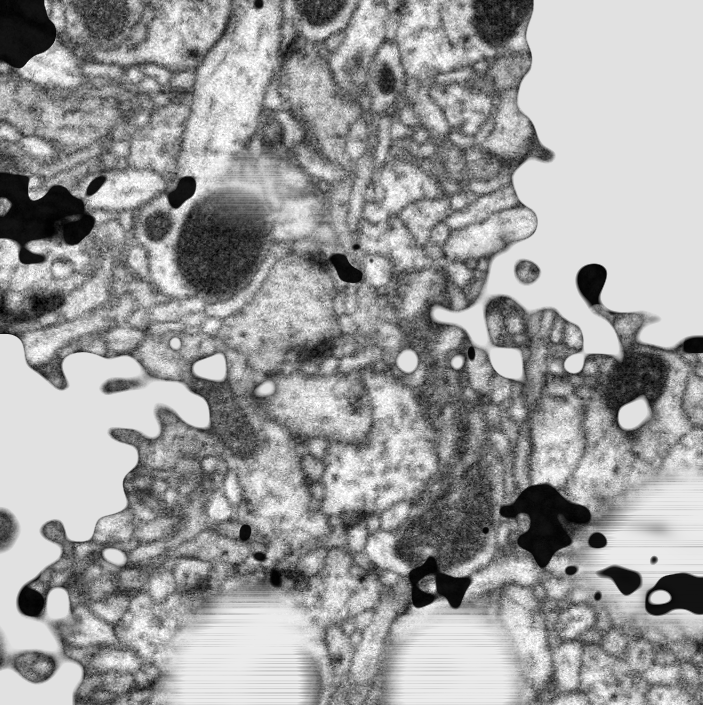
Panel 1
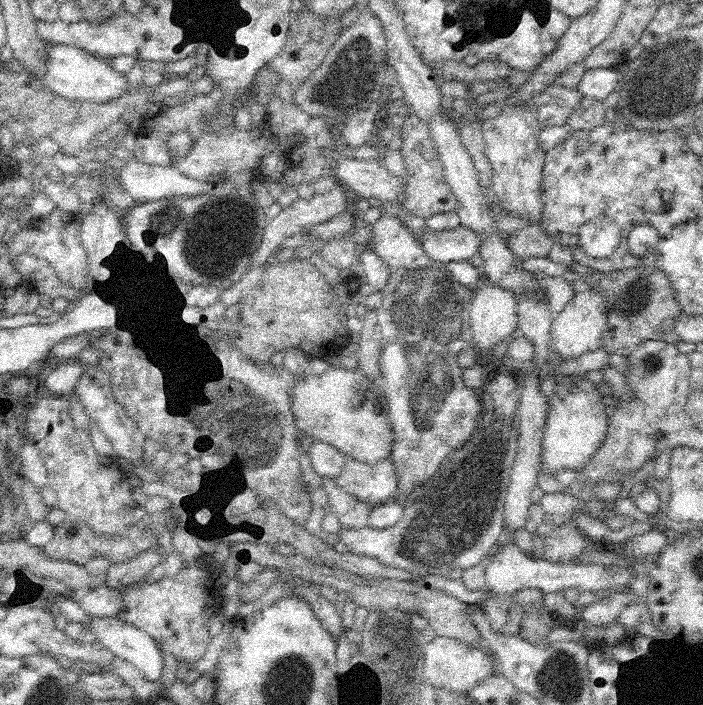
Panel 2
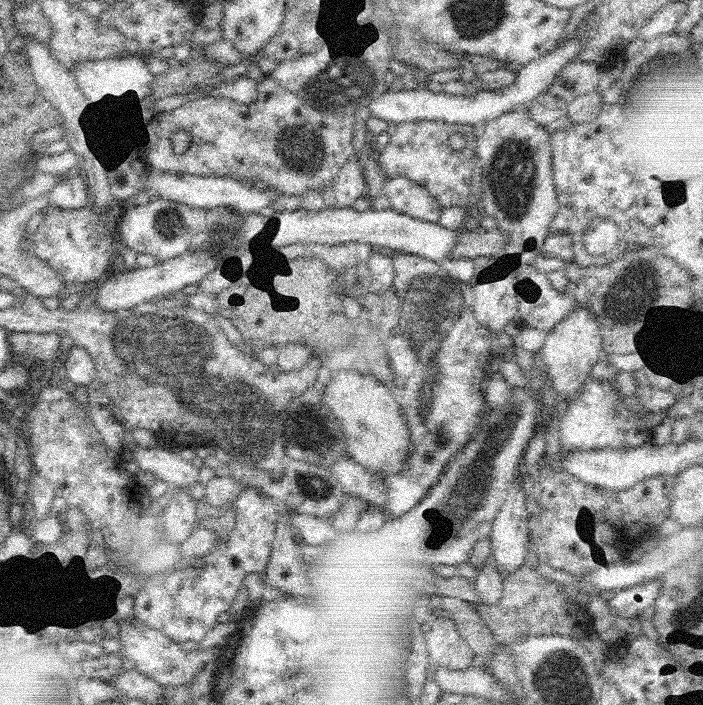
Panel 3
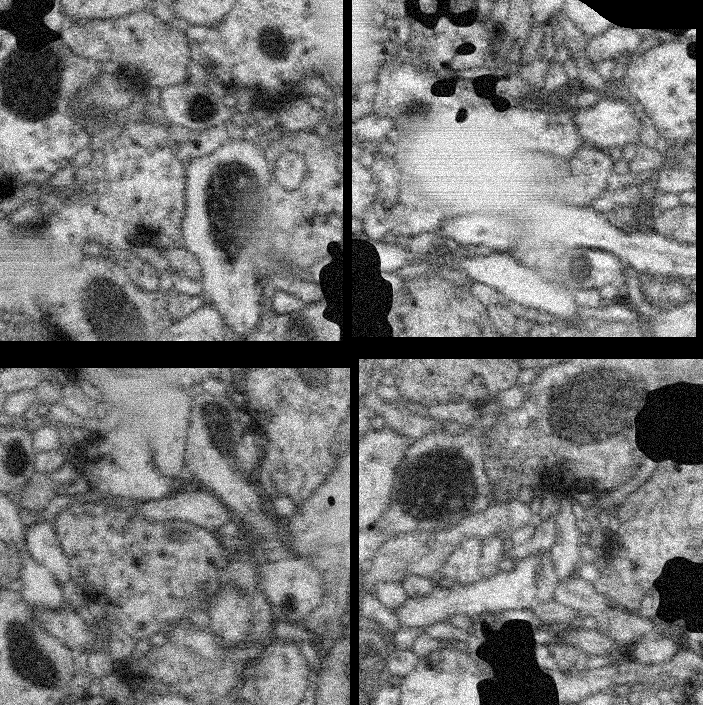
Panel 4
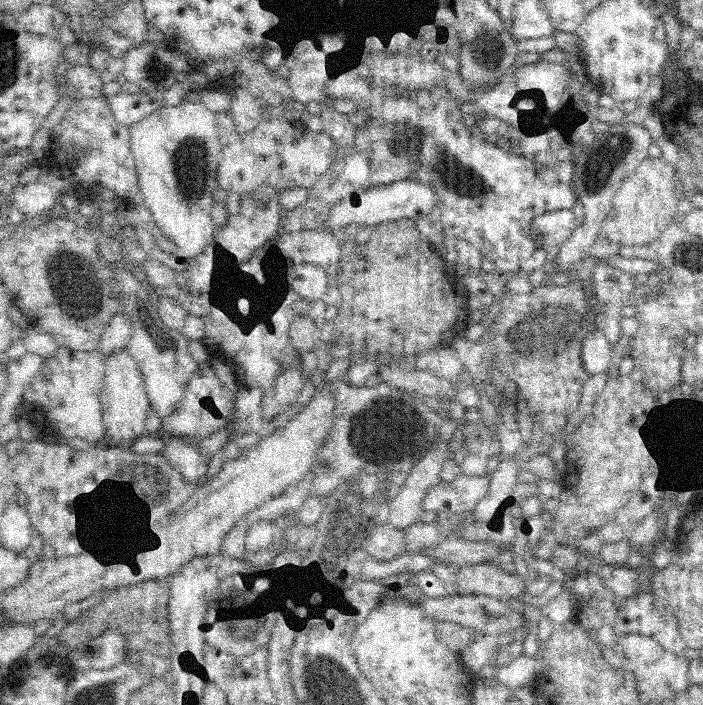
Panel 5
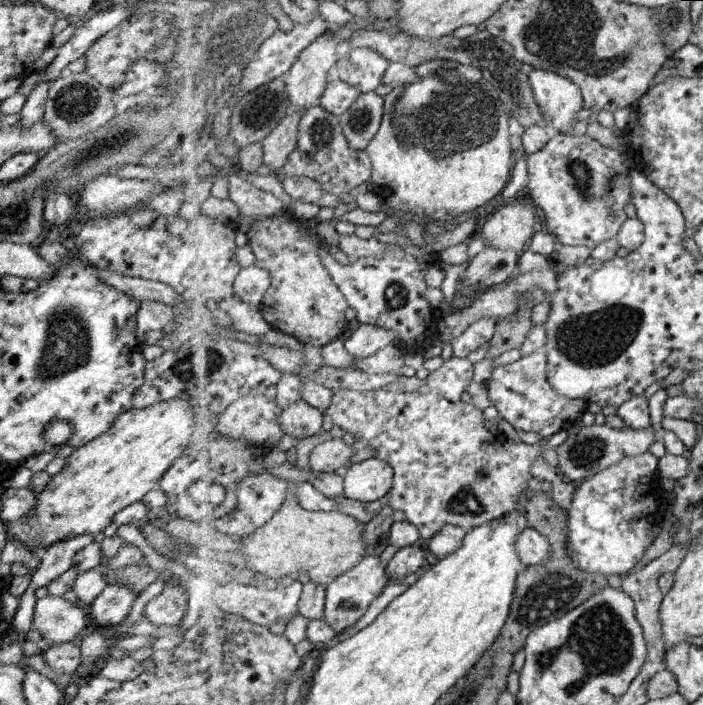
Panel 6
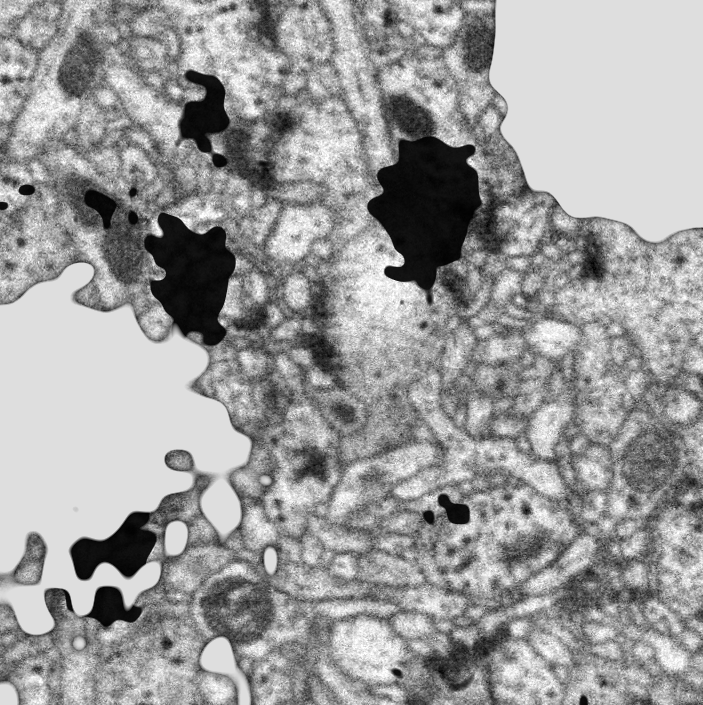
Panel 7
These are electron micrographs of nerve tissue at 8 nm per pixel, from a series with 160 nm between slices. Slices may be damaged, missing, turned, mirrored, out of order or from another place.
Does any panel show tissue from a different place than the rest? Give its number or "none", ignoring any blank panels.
6

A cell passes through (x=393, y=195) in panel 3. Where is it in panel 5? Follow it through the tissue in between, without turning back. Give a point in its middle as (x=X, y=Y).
(x=244, y=235)

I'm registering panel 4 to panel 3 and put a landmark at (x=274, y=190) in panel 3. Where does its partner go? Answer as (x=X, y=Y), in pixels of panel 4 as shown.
(x=472, y=224)

